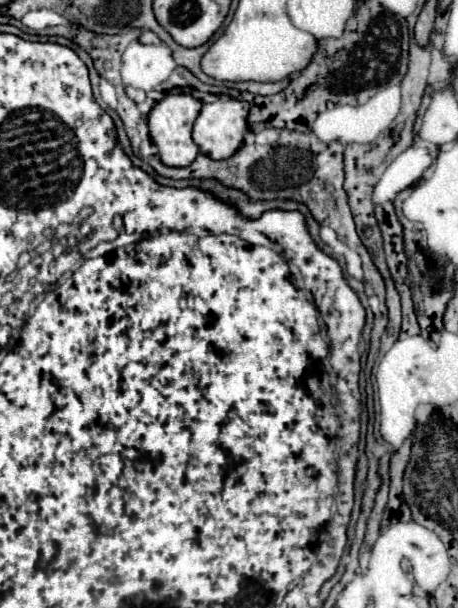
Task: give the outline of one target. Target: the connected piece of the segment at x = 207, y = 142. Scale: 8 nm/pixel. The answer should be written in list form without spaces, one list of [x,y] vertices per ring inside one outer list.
[[[221,95],[215,103],[203,105],[195,125],[193,125],[193,141],[199,145],[201,153],[205,153],[211,159],[227,159],[231,157],[243,143],[243,135],[247,131],[247,115],[249,115],[249,103],[237,101],[227,95]]]

